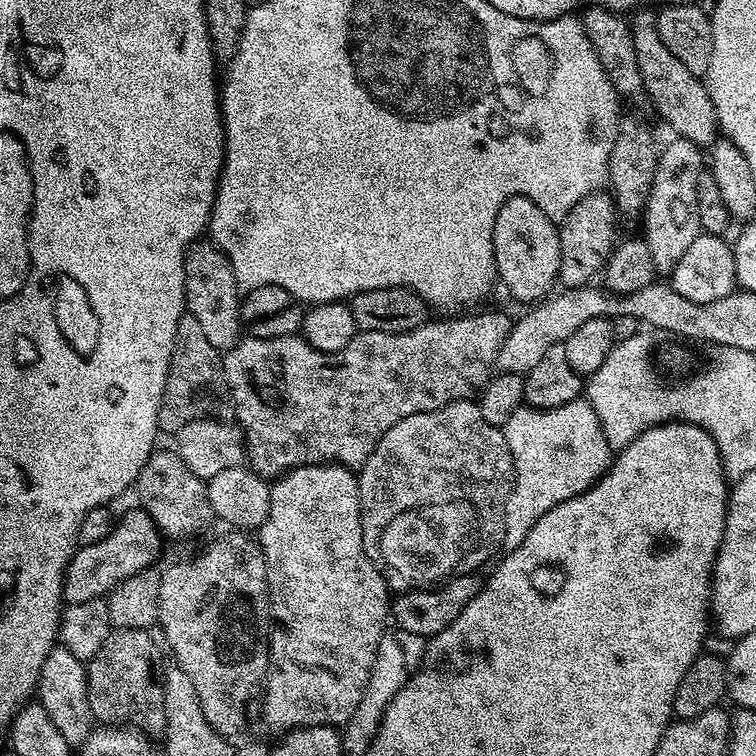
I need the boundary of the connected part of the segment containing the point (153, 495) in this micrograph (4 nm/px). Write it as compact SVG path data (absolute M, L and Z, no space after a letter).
M155 449L146 465L139 471L134 485L137 500L145 512L150 513L156 527L163 535L190 536L206 529L215 516L210 506L207 483L182 461L180 454L173 449Z

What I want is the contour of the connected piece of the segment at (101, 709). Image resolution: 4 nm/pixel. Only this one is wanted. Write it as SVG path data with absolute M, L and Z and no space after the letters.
M117 628L102 642L102 650L87 661L88 701L93 721L104 726L127 726L135 728L149 738L156 738L163 733L168 724L164 709L164 685L161 673L156 672L156 659L160 652L156 649L156 640L151 631L142 628Z

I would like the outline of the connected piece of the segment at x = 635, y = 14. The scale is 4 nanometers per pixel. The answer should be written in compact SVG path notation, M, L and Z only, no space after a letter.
M636 10L631 13L634 54L638 57L638 70L642 70L644 96L656 107L656 112L673 128L682 140L694 142L702 150L713 145L718 137L714 102L710 102L708 87L678 59L671 50L666 50L662 34L658 34L656 12Z

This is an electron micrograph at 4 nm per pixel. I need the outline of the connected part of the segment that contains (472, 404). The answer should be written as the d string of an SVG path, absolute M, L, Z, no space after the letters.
M475 399L456 400L453 404L448 404L444 408L439 408L433 412L419 412L410 418L402 418L374 446L374 454L359 469L358 479L360 482L360 517L362 518L362 542L366 554L374 562L374 566L379 568L388 587L393 593L412 592L415 588L430 588L451 582L457 576L467 576L475 573L476 568L480 568L492 555L495 557L501 551L503 542L504 523L506 522L506 502L512 493L512 482L516 479L516 471L512 465L512 455L506 446L506 438L501 429L490 426L486 418L482 418L482 410Z

